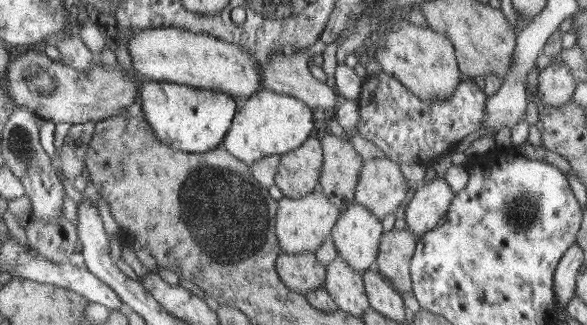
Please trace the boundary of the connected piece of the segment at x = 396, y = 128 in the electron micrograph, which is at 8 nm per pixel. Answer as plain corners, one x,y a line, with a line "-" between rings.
384,72
370,74
364,78
362,92
358,98
360,122
358,122
357,128
360,136
378,146
388,158
399,163
430,165
436,162
438,157
453,152
456,148
456,142
482,128
488,98
488,94
478,88
473,78
465,77
460,80
456,92
448,100
422,101
419,96
416,96
407,85
402,84
394,75

